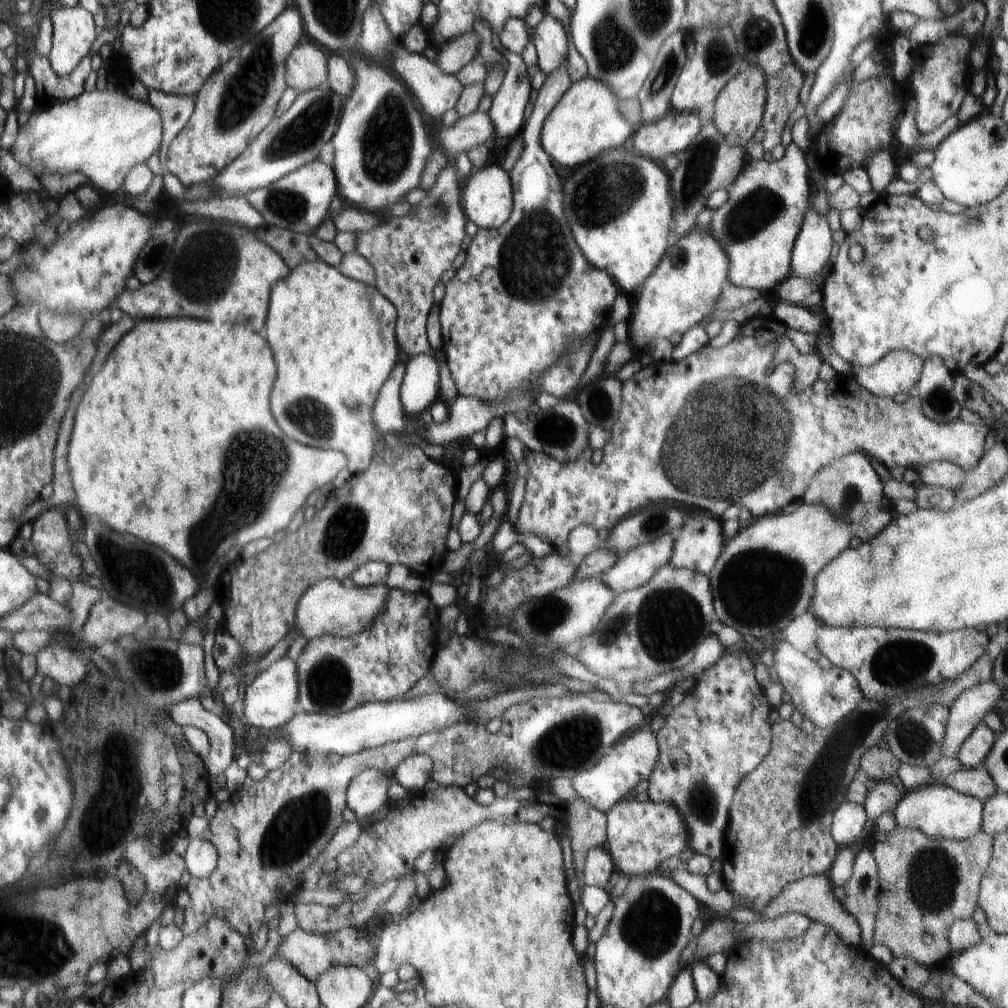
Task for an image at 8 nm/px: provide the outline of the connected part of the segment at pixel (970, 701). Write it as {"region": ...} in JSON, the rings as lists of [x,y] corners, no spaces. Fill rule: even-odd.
{"region":[[[990,678],[988,682],[976,684],[960,694],[949,708],[946,736],[942,744],[942,754],[946,758],[956,758],[960,746],[1006,693],[1006,688]]]}

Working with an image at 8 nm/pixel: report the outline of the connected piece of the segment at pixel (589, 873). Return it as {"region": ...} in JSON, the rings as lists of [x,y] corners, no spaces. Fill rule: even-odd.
{"region":[[[590,848],[586,854],[584,862],[584,882],[591,887],[607,889],[612,874],[614,873],[614,864],[607,849]]]}

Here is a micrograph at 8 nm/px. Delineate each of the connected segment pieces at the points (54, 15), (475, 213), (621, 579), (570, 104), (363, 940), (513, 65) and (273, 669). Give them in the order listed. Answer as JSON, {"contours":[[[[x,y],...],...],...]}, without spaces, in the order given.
{"contours":[[[[79,4],[72,8],[52,8],[50,18],[53,24],[52,50],[48,54],[52,70],[58,78],[70,76],[79,66],[80,58],[90,52],[96,40],[94,18]]],[[[495,165],[473,170],[465,180],[462,201],[466,217],[476,226],[480,229],[497,229],[512,214],[513,192],[509,173]]],[[[669,532],[632,548],[619,557],[602,575],[603,582],[617,595],[644,586],[664,565],[670,564],[674,538]]],[[[590,75],[572,83],[547,116],[542,128],[542,148],[554,162],[562,166],[580,166],[602,150],[616,148],[633,135],[633,126],[618,110],[619,98],[612,94],[608,84]]],[[[298,927],[292,934],[282,937],[276,954],[280,954],[286,962],[290,962],[306,980],[315,983],[320,978],[320,974],[331,967],[358,966],[358,968],[364,968],[366,964],[374,961],[377,944],[369,937],[368,928],[365,927],[362,930],[360,932],[360,930],[356,930],[356,927],[346,927],[342,928],[340,932],[323,935],[306,932]]],[[[506,52],[503,54],[508,68],[504,80],[495,94],[488,112],[494,136],[508,138],[520,135],[524,124],[524,110],[530,100],[531,81],[528,67],[522,62],[522,55]]],[[[284,655],[279,660],[268,666],[252,680],[252,683],[245,689],[242,714],[248,718],[248,722],[256,728],[260,728],[262,733],[269,730],[281,728],[293,718],[298,707],[298,668]]]]}

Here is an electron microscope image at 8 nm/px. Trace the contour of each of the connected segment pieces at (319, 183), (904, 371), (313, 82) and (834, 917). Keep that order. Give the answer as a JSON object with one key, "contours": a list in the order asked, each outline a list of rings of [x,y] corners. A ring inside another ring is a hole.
{"contours":[[[[316,159],[294,172],[289,172],[267,187],[252,190],[243,197],[260,212],[265,225],[310,235],[324,219],[328,218],[330,202],[336,195],[338,195],[338,186],[333,168]]],[[[892,350],[878,362],[864,367],[854,367],[857,382],[872,394],[893,398],[907,392],[917,384],[923,369],[922,358],[914,352]]],[[[300,42],[296,48],[292,49],[292,54],[288,56],[285,64],[285,78],[286,86],[294,88],[296,94],[304,94],[308,90],[314,90],[327,83],[327,60],[326,56],[307,42]]],[[[827,875],[807,876],[800,880],[795,880],[784,886],[782,892],[775,896],[762,910],[756,910],[761,915],[762,921],[776,920],[780,916],[788,913],[800,913],[806,915],[810,921],[822,922],[824,926],[834,928],[838,935],[846,944],[850,946],[860,946],[861,932],[860,926],[856,924],[854,916],[842,908],[842,903],[832,892],[832,882]]]]}

